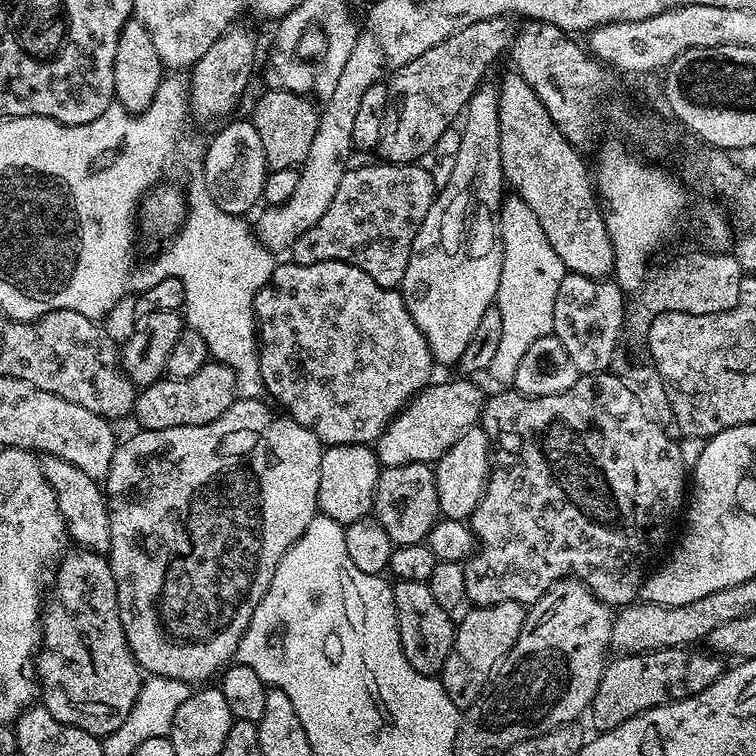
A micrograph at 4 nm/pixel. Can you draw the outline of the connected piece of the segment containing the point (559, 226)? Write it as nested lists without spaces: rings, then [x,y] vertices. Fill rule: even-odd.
[[[514,70],[498,80],[498,126],[504,183],[522,202],[534,210],[547,241],[554,246],[568,272],[595,280],[613,275],[616,267],[614,246],[600,210],[594,176],[584,165],[581,149],[576,148],[558,130],[550,110],[530,90],[530,82]]]

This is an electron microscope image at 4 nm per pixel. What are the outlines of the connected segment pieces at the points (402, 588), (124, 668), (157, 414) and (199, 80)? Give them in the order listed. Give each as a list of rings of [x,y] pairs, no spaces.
[[[396,580],[392,584],[392,593],[396,603],[396,617],[398,618],[398,630],[402,650],[423,676],[439,677],[442,666],[446,666],[446,654],[450,654],[450,646],[454,646],[454,634],[456,624],[451,620],[449,609],[438,606],[434,594],[430,594],[428,585],[425,582],[406,582]]]
[[[77,547],[74,550],[76,552],[72,551],[65,551],[61,556],[54,569],[56,589],[47,593],[42,604],[42,643],[34,657],[34,675],[39,684],[38,692],[42,697],[42,706],[50,710],[50,714],[54,714],[58,722],[78,726],[78,730],[86,730],[103,738],[118,730],[122,722],[126,722],[126,714],[130,714],[138,698],[142,669],[137,664],[126,642],[126,634],[122,630],[118,586],[114,582],[112,565],[109,564],[107,555],[89,552],[82,547]]]
[[[209,362],[198,374],[190,374],[190,378],[161,378],[143,385],[136,394],[134,417],[146,432],[170,430],[174,426],[202,426],[214,422],[214,418],[222,418],[237,398],[234,370],[225,364]]]
[[[233,26],[220,35],[214,46],[210,46],[210,50],[206,50],[206,54],[202,54],[202,58],[198,58],[198,62],[190,69],[190,112],[195,119],[196,116],[200,120],[216,120],[224,115],[227,117],[232,114],[227,112],[235,110],[236,103],[243,98],[244,91],[248,88],[248,79],[256,64],[256,40],[246,29],[240,27]]]

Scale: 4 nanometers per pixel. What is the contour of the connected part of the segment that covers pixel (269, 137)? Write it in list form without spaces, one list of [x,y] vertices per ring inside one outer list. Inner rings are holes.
[[[268,90],[265,91],[265,96],[261,98],[256,104],[256,109],[250,113],[250,119],[253,126],[258,130],[258,138],[262,138],[262,150],[266,150],[266,162],[268,163],[269,169],[271,170],[282,170],[283,168],[294,168],[299,169],[300,165],[303,164],[306,154],[310,154],[310,142],[314,142],[314,130],[318,130],[318,122],[320,121],[320,114],[317,105],[312,105],[313,101],[309,99],[307,95],[299,92],[285,92],[283,90]]]

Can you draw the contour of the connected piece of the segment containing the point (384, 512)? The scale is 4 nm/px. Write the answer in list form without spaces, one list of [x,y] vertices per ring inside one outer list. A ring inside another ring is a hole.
[[[403,464],[393,468],[381,467],[378,486],[376,487],[375,519],[390,534],[393,545],[419,544],[427,541],[430,530],[441,519],[438,506],[438,490],[436,489],[436,473],[432,464]]]

